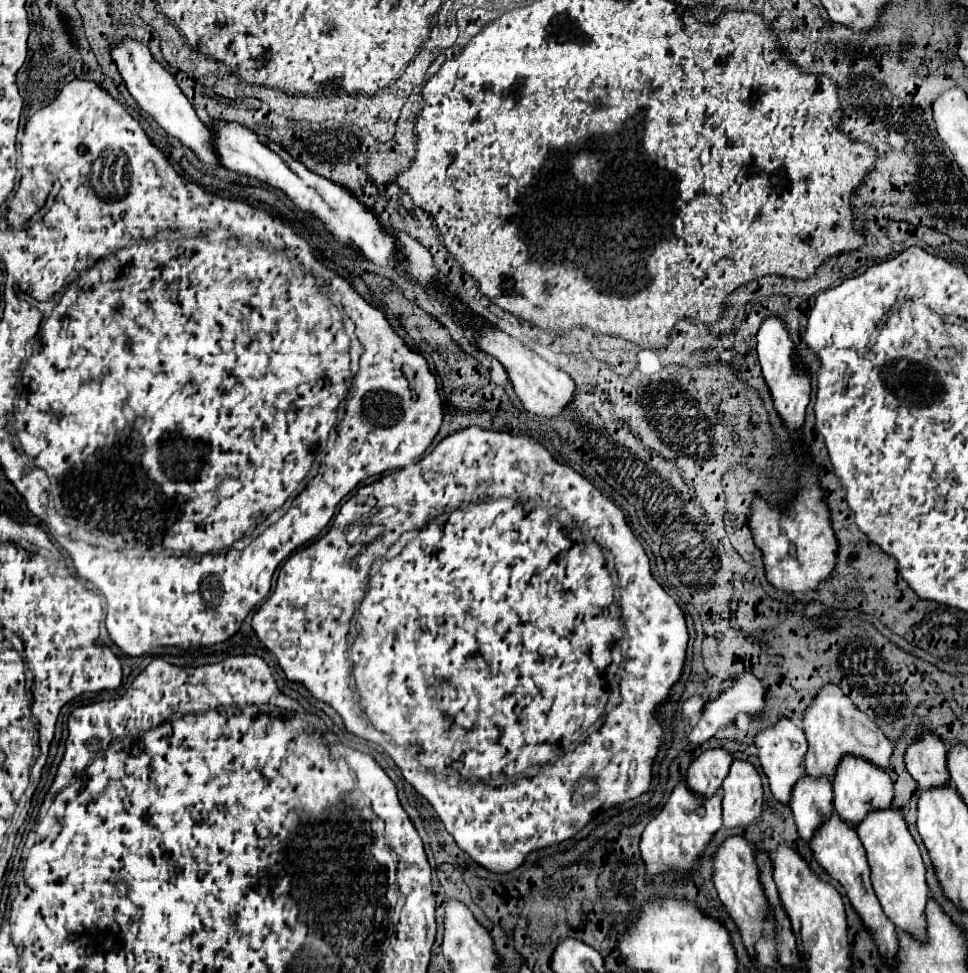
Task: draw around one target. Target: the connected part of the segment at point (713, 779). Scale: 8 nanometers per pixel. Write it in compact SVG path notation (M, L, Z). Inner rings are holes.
M709 749L699 755L687 771L687 787L699 797L713 797L731 767L731 755L725 749Z

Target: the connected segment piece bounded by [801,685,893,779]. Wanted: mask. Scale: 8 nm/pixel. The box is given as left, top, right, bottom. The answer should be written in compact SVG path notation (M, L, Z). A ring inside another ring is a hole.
M825 685L821 693L813 699L813 705L805 711L805 719L801 723L807 741L809 741L809 751L805 755L805 767L811 777L835 777L835 769L841 763L843 757L861 757L875 767L889 771L889 759L893 753L893 745L889 745L889 739L877 731L877 723L871 721L865 713L861 713L849 697L843 697L841 689L835 685Z

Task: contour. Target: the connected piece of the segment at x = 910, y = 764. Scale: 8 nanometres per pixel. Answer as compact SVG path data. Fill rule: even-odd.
M927 733L923 739L915 741L907 749L905 763L911 777L923 791L951 785L951 777L947 771L947 749L937 735Z

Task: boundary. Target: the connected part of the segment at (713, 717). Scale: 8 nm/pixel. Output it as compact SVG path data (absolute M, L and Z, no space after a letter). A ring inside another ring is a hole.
M749 673L735 677L731 689L721 693L709 707L703 709L701 721L691 729L689 741L693 745L703 745L713 739L723 727L737 721L739 713L749 717L759 717L765 711L765 689L761 681Z

